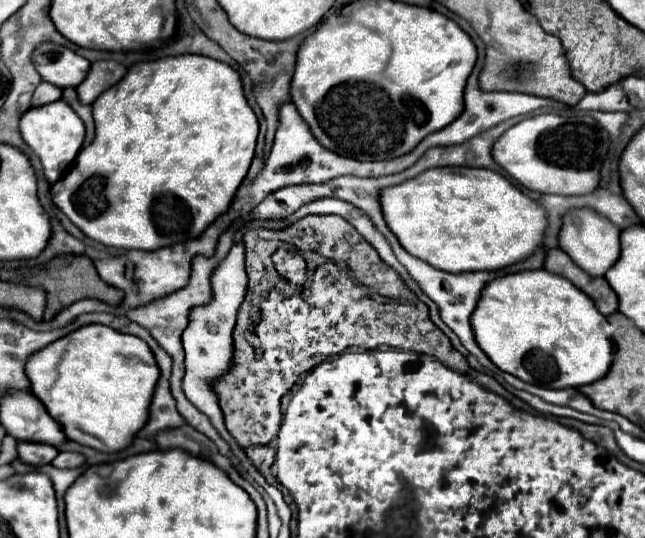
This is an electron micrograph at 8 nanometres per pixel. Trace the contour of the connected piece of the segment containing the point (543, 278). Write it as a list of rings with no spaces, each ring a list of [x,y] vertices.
[[[545,269],[517,271],[489,281],[479,297],[475,311],[471,313],[471,329],[485,355],[505,373],[519,377],[525,383],[543,385],[551,389],[589,385],[607,373],[613,361],[613,327],[597,311],[593,301],[575,289],[571,281],[551,275]]]

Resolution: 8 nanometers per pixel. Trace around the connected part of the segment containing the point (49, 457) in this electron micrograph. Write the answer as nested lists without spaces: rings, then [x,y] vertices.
[[[17,443],[19,459],[29,465],[45,465],[51,463],[59,453],[57,447],[47,447],[47,443]]]

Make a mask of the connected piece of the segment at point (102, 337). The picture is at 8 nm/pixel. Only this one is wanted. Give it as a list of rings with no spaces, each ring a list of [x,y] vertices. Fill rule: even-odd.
[[[93,323],[83,325],[59,341],[35,351],[35,355],[27,359],[27,379],[31,379],[31,393],[39,397],[49,415],[63,425],[67,439],[89,445],[103,453],[113,453],[125,449],[133,435],[145,425],[159,371],[153,353],[143,339],[119,333],[107,325]]]

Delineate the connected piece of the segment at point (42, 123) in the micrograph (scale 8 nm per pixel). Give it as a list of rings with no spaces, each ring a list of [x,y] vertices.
[[[55,101],[43,107],[31,107],[29,111],[25,111],[23,119],[21,119],[21,135],[25,139],[25,143],[37,153],[37,157],[43,163],[43,171],[45,171],[45,179],[49,183],[55,183],[63,177],[63,173],[69,171],[73,159],[77,157],[83,139],[85,139],[85,125],[81,121],[81,117],[63,101]]]

